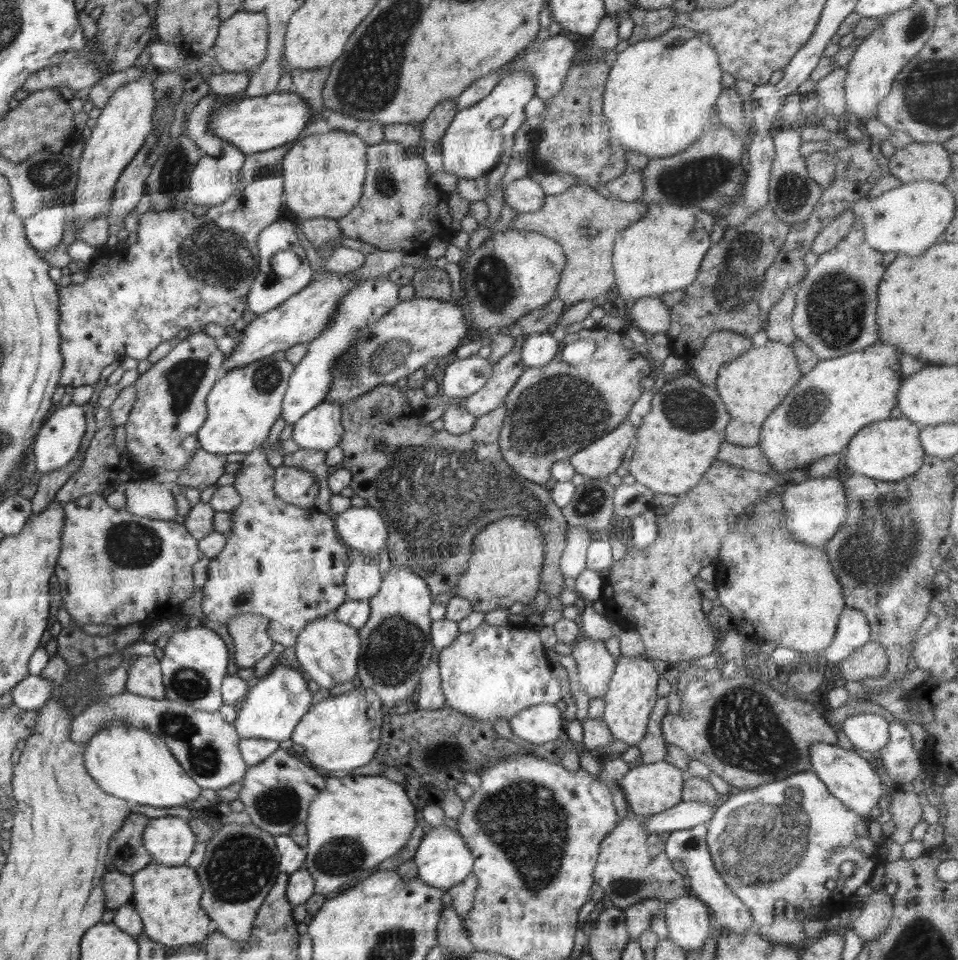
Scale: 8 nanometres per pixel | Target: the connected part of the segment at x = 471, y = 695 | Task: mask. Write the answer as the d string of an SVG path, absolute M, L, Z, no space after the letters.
M485 622L470 632L458 633L458 636L438 654L440 682L446 706L482 720L495 721L498 718L506 718L509 721L515 714L531 706L559 703L560 686L563 682L549 664L546 648L543 647L538 633L538 630L530 627L509 624L494 626Z

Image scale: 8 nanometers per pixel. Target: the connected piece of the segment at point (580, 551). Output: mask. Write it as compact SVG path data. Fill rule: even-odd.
M583 526L567 530L567 543L559 562L559 569L564 580L576 578L587 568L587 550L593 537Z

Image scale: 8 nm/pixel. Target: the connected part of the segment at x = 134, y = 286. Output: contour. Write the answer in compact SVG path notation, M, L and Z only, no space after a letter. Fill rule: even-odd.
M281 169L266 172L262 176L257 177L254 182L242 186L232 196L228 197L220 204L208 207L204 216L194 216L193 212L186 210L176 210L174 208L167 211L149 210L139 216L138 226L135 232L138 233L138 240L126 249L126 256L120 258L118 255L106 257L96 257L89 264L88 278L80 283L71 283L66 287L60 287L59 298L60 304L60 322L59 330L63 341L60 346L64 346L64 358L68 358L68 366L64 366L64 387L72 385L74 387L84 386L84 384L94 384L96 380L100 380L100 372L102 368L106 368L108 364L122 360L122 358L132 358L137 361L148 359L152 350L164 342L169 342L173 337L196 334L196 332L206 332L205 327L209 322L214 322L222 327L233 326L234 323L242 317L242 313L247 306L247 296L254 282L254 277L259 271L259 254L257 247L257 238L260 232L278 221L280 216L280 208L282 208L283 193L283 173Z

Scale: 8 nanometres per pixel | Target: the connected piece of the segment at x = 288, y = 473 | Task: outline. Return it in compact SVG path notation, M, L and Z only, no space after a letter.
M282 465L275 469L273 489L282 500L307 509L314 506L320 485L312 472Z

